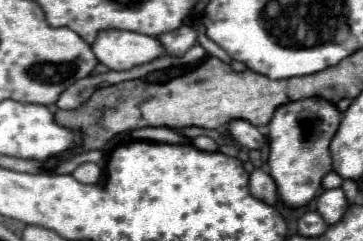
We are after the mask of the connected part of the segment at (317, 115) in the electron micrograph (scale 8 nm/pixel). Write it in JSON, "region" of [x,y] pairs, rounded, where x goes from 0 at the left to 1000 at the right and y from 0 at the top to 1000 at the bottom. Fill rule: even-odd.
{"region":[[[887,407],[821,415],[804,432],[782,432],[755,465],[749,506],[738,515],[738,581],[744,581],[744,730],[766,772],[766,805],[782,846],[799,863],[843,855],[882,788],[887,739],[915,714],[915,647],[909,589],[931,548],[942,473],[915,423]]]}

